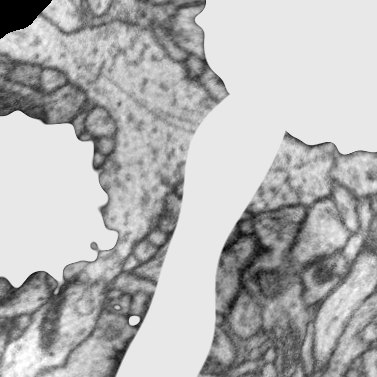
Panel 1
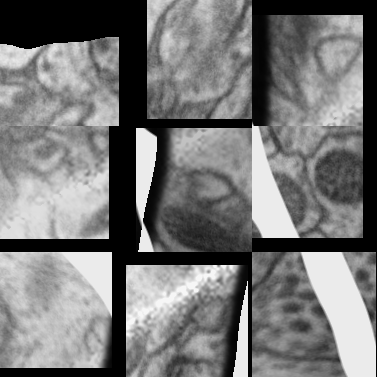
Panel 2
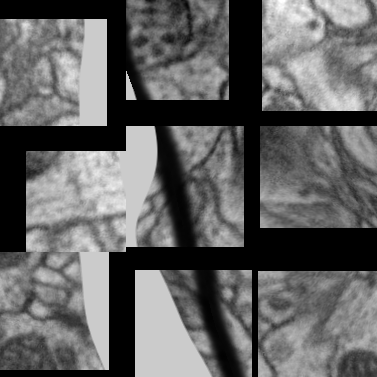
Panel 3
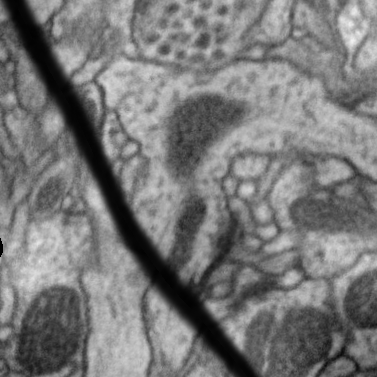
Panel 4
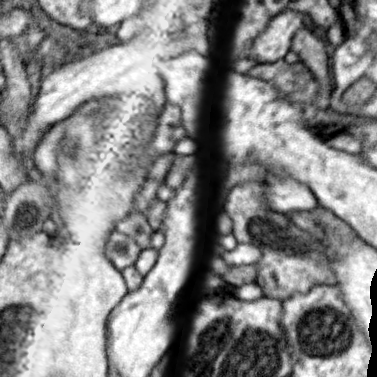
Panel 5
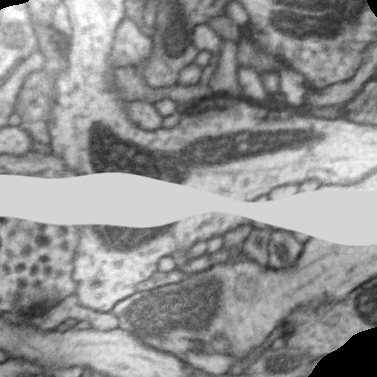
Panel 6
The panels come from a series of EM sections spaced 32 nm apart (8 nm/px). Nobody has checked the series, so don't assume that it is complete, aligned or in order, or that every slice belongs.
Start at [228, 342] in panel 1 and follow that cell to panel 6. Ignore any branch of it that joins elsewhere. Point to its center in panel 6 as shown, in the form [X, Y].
[283, 245]

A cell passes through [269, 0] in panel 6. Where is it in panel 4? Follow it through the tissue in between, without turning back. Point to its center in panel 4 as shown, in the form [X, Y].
[259, 362]

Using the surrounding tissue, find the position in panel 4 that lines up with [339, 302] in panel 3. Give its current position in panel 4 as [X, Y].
[89, 236]

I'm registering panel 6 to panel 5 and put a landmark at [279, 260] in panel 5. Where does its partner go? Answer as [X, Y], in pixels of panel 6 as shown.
[194, 10]

